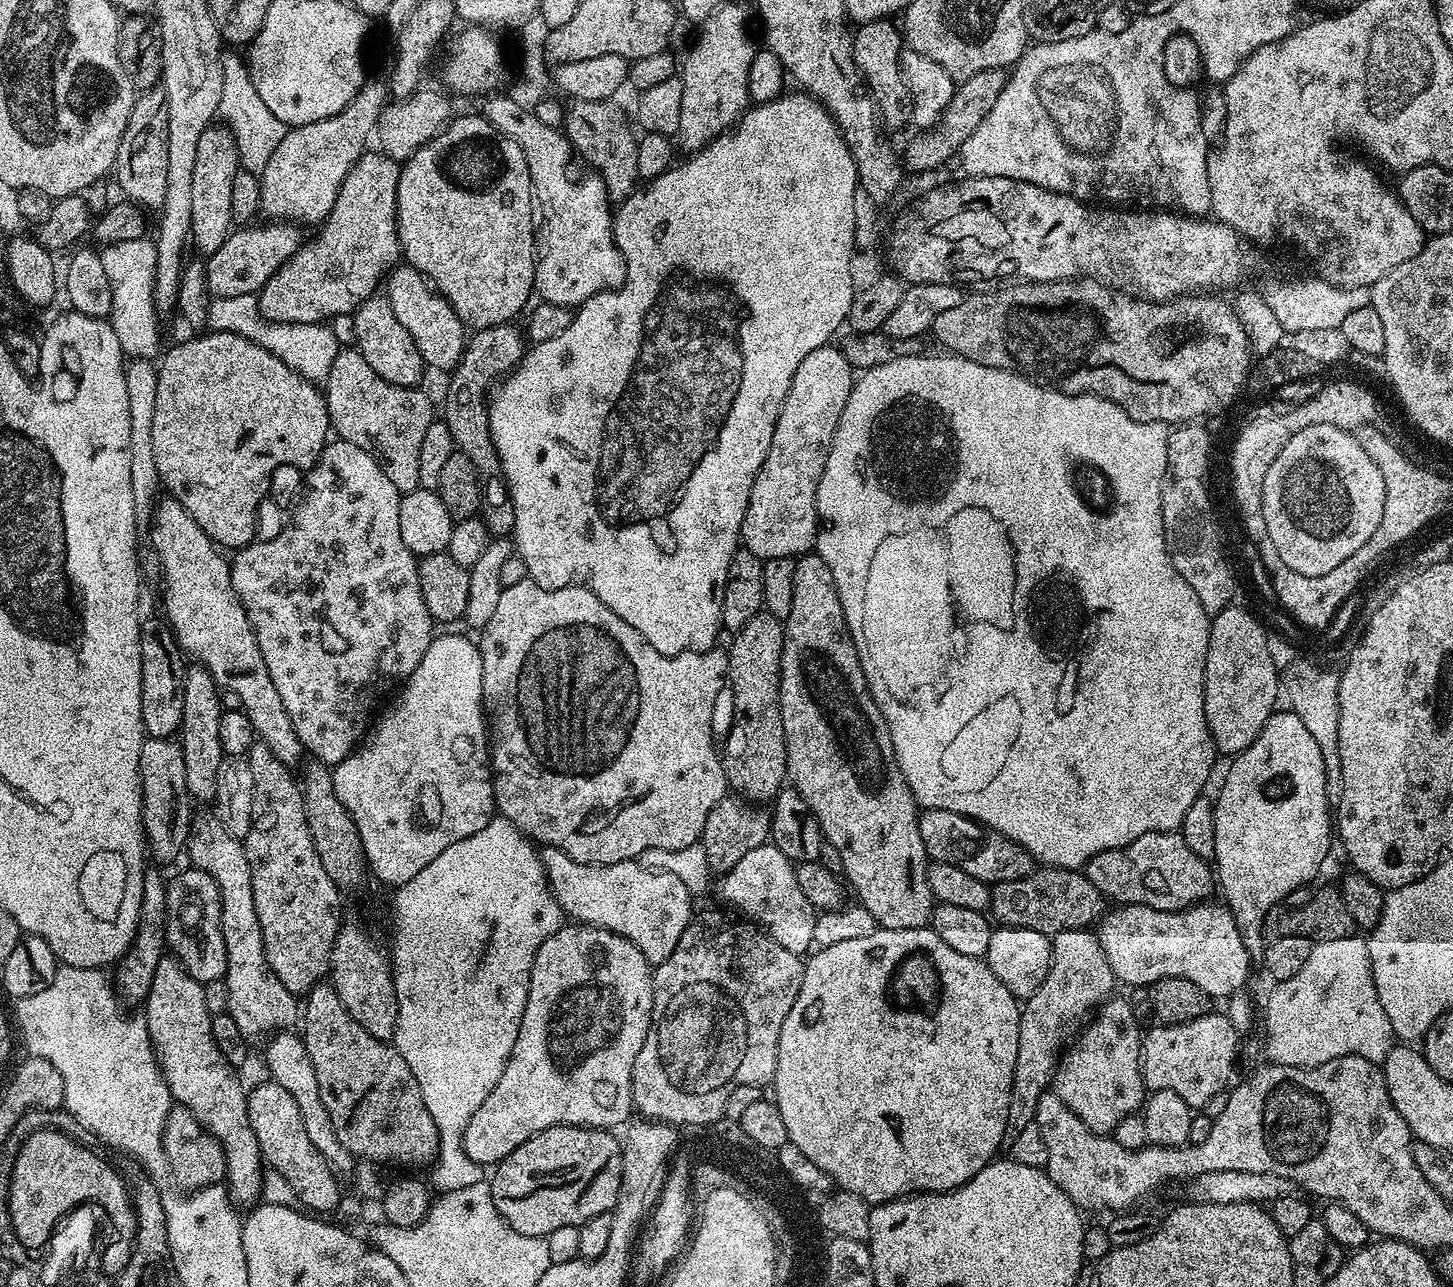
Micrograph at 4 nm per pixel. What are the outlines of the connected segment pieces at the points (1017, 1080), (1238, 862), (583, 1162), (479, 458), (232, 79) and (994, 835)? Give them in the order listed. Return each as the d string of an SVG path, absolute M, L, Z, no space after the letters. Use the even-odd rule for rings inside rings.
M1069 928L1051 937L1051 941L1050 970L1042 986L1038 986L1035 994L1022 1004L1018 1058L1014 1062L1010 1110L1004 1132L1021 1132L1027 1124L1035 1121L1038 1098L1049 1091L1056 1065L1066 1045L1073 1039L1072 1028L1083 1029L1094 1010L1099 1009L1113 995L1112 987L1118 984L1116 975L1110 970L1110 962L1106 962L1106 954L1095 931Z
M1291 710L1273 711L1272 717L1266 722L1266 726L1262 726L1262 730L1258 734L1258 738L1254 738L1254 742L1245 750L1239 753L1231 761L1232 764L1228 768L1228 773L1224 776L1224 785L1220 788L1220 793L1214 796L1214 872L1218 877L1218 888L1224 891L1222 897L1223 903L1231 910L1234 922L1238 926L1238 934L1242 934L1244 945L1248 951L1249 957L1260 958L1264 954L1264 946L1266 943L1266 929L1264 927L1264 919L1271 908L1277 907L1284 902L1287 895L1295 888L1303 888L1310 885L1312 879L1316 876L1316 871L1324 864L1324 859L1328 856L1328 847L1334 844L1334 816L1330 811L1330 801L1328 798L1328 787L1326 786L1326 766L1322 758L1322 750L1318 750L1318 742L1314 742L1314 737L1307 732L1306 726L1298 718L1298 714L1294 714Z
M563 1124L562 1126L550 1126L550 1130L542 1130L538 1134L534 1134L526 1142L522 1142L522 1146L518 1146L518 1150L514 1150L506 1159L495 1165L496 1172L490 1176L490 1187L492 1197L494 1198L494 1206L497 1207L498 1214L513 1227L519 1234L534 1235L547 1238L551 1232L558 1230L561 1226L579 1226L585 1224L590 1218L602 1216L611 1213L616 1207L616 1199L618 1198L618 1190L622 1182L622 1144L619 1139L612 1137L613 1133L607 1128L579 1128L578 1126L570 1126Z
M511 323L495 324L493 328L482 328L471 333L464 354L460 358L460 363L451 369L450 376L452 376L452 381L449 382L448 389L444 392L444 413L442 413L444 424L452 435L453 445L459 452L466 454L466 458L470 458L470 462L474 462L476 475L482 481L478 515L484 521L484 525L488 527L488 535L492 538L508 538L516 530L514 526L514 502L508 493L508 485L504 482L500 470L498 450L494 446L492 435L490 434L490 426L488 425L488 402L494 385L503 380L520 363L520 359L524 357L526 351L525 333L519 327L518 329L512 327L516 326L513 326Z
M228 53L223 57L223 86L222 101L219 102L218 114L226 126L231 129L236 137L236 149L239 151L240 166L245 172L262 173L266 170L266 162L270 162L270 154L278 150L278 142L282 142L286 126L274 114L270 114L270 109L266 107L266 102L258 98L258 90L254 90L254 82L248 73L247 63Z
M925 808L919 813L918 819L929 861L958 866L958 870L966 870L966 874L989 886L1010 882L1014 878L1026 878L1026 874L1034 871L1032 856L1021 844L1001 832L977 824L968 816L941 808Z

